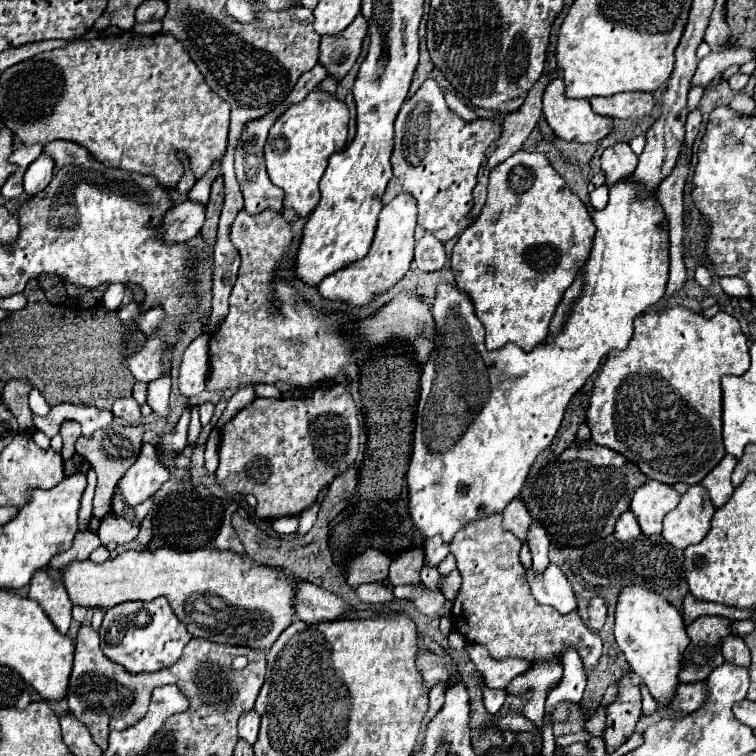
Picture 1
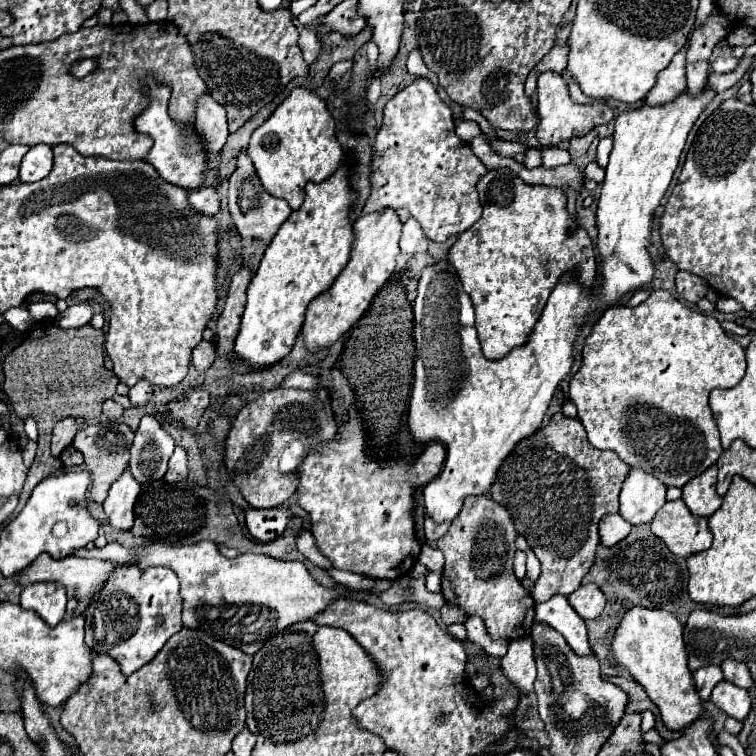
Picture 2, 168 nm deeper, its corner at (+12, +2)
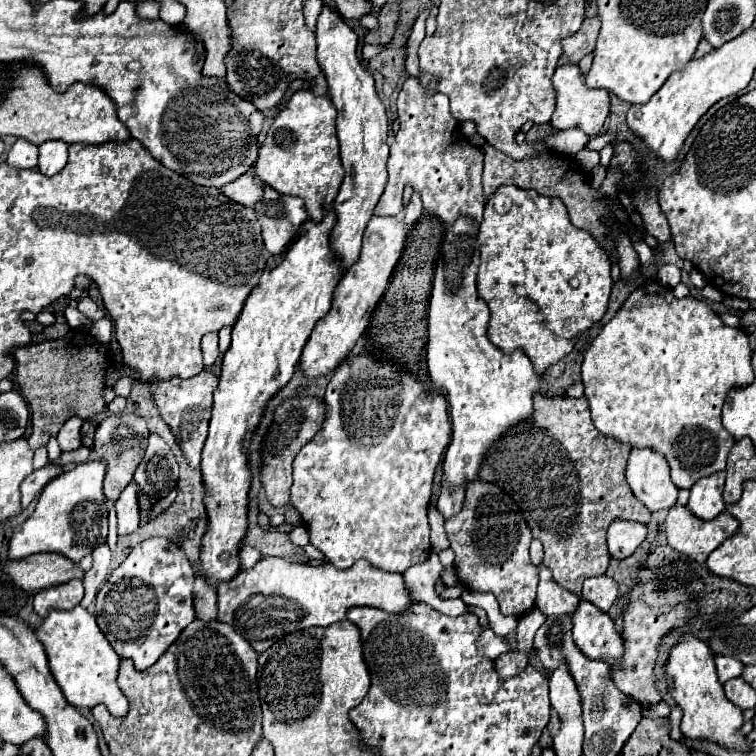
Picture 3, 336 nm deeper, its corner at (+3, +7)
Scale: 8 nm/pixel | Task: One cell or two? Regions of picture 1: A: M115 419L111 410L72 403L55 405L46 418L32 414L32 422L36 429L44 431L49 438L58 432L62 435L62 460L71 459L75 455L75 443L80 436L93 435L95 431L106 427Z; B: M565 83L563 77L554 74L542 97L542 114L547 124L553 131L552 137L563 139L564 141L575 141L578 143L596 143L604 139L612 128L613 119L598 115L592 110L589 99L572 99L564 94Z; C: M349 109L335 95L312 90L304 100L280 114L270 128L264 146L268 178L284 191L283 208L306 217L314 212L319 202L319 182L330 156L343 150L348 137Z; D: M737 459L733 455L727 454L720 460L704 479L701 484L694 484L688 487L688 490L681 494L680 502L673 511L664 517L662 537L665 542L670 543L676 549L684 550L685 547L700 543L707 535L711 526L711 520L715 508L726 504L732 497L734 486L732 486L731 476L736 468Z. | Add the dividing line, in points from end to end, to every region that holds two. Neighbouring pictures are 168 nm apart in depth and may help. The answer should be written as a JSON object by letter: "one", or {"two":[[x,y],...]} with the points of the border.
{"A":{"two":[[59,431],[60,424],[65,419],[71,419],[75,420],[80,426],[81,435]]},"B":"one","C":"one","D":{"two":[[701,483],[708,496],[714,508]]}}

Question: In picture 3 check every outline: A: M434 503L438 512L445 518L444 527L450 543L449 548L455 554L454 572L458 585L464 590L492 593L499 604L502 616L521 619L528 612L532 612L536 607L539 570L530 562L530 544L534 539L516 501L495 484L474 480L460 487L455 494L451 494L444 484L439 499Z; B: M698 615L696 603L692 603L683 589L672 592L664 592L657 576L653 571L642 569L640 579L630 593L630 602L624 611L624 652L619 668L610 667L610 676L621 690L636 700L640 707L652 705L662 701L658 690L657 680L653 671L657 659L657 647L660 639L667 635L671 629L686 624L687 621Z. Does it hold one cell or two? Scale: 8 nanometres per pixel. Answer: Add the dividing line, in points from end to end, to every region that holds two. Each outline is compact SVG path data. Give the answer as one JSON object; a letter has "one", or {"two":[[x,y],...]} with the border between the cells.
{"A":{"two":[[465,486],[461,509],[445,519]]},"B":"one"}

